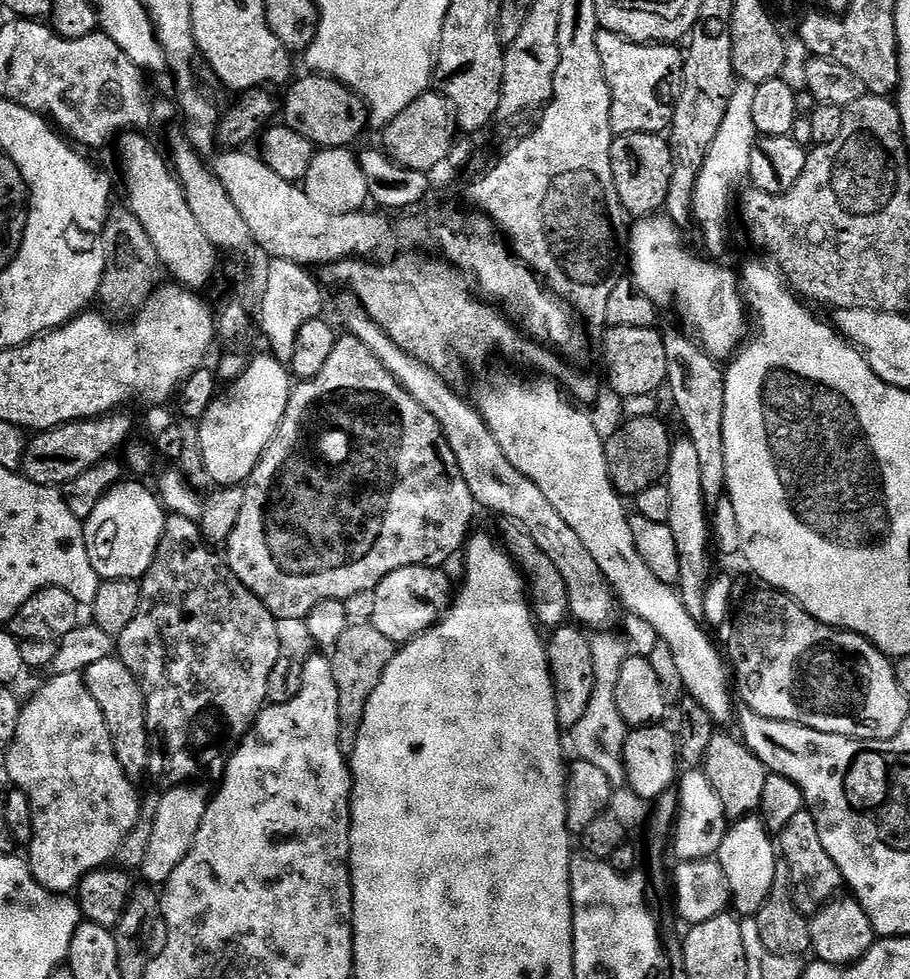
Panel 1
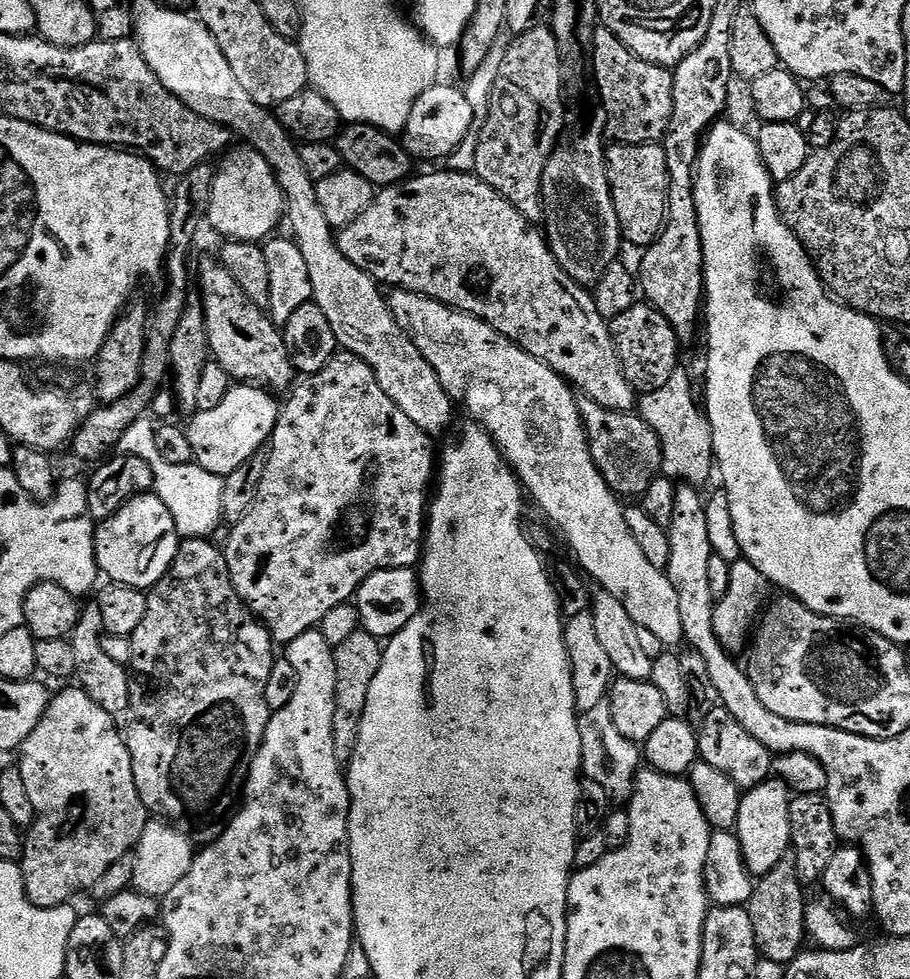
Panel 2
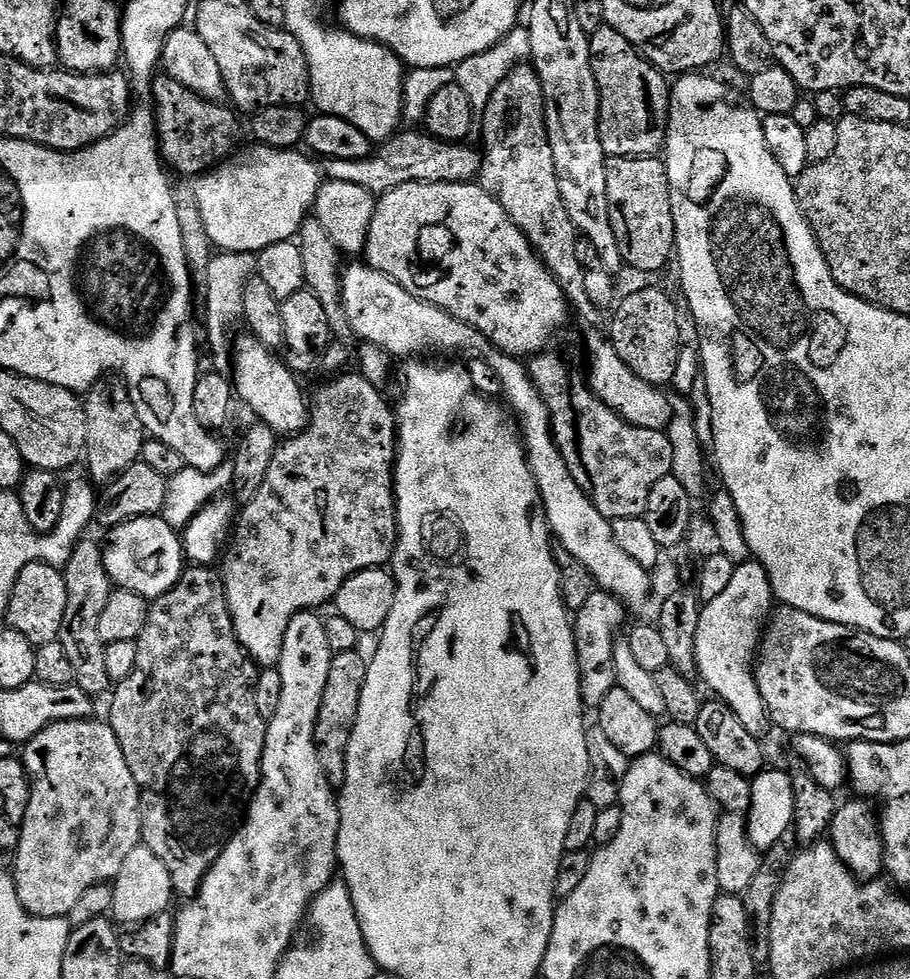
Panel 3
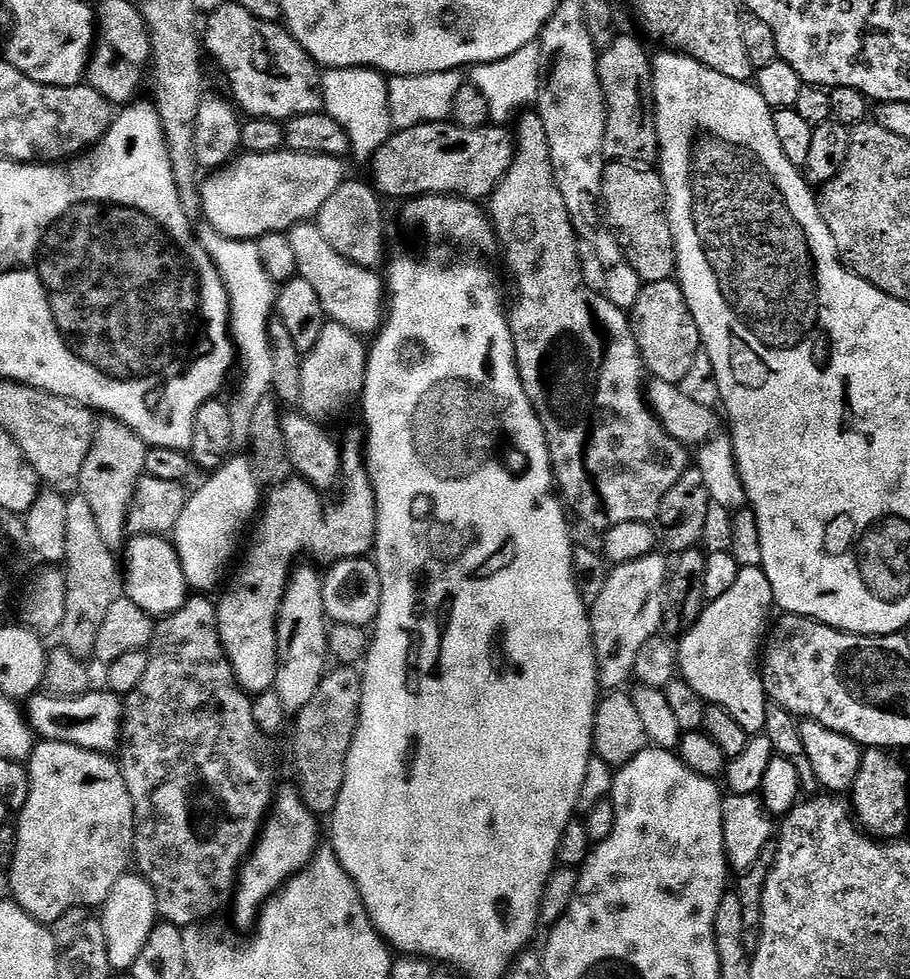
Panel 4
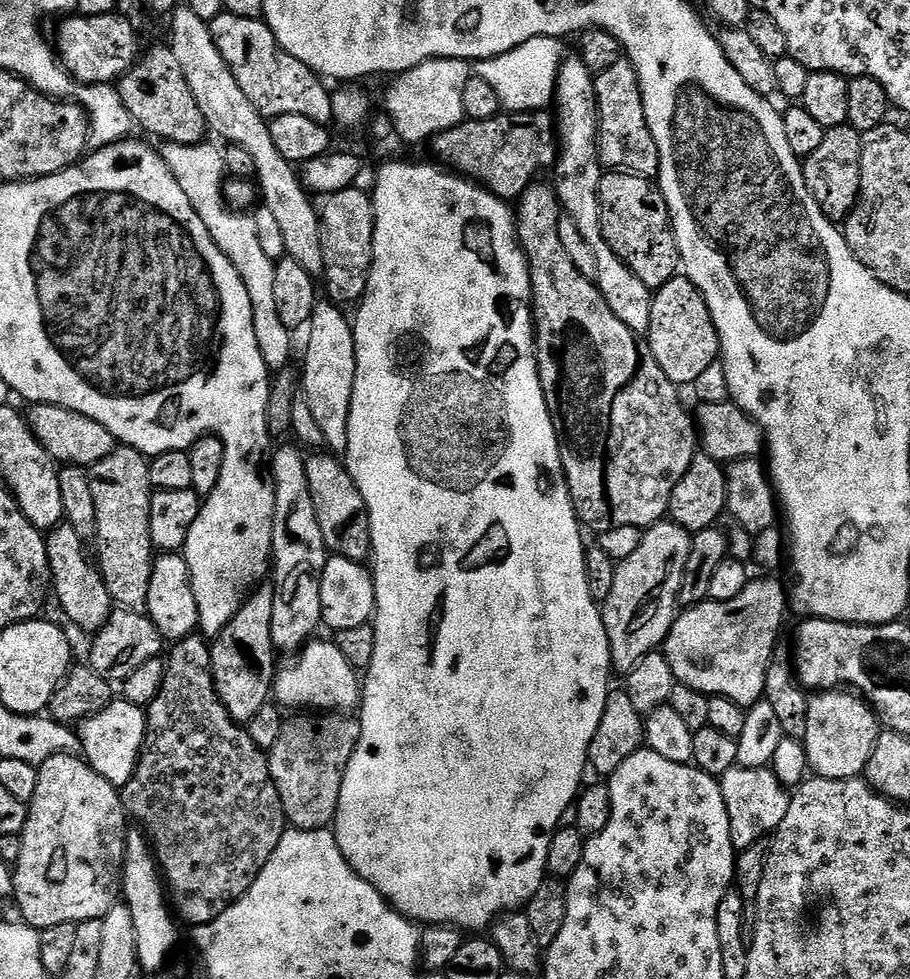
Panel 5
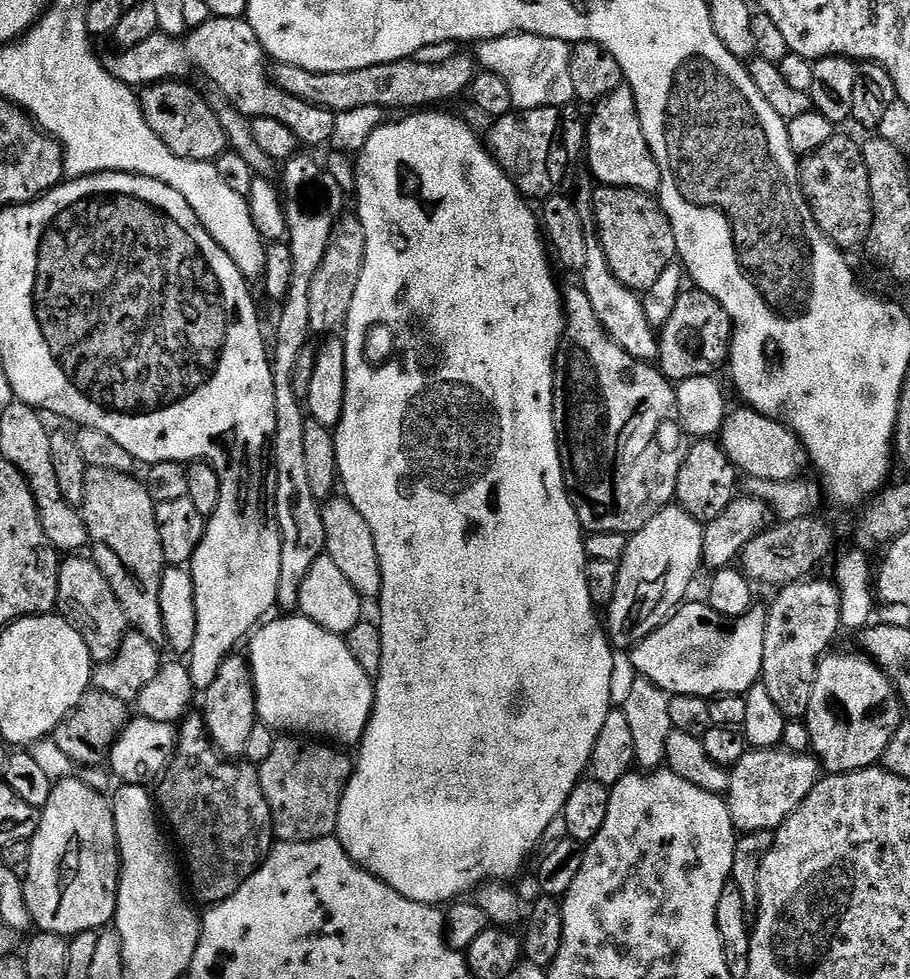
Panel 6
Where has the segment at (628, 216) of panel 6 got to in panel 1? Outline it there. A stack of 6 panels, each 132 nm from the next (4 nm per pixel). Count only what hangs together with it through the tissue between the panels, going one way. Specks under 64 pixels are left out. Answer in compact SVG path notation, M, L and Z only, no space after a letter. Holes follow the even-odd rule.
M635 132L629 136L617 135L610 150L610 166L614 186L618 190L621 209L632 218L655 216L663 209L672 177L672 153L665 141L656 134Z

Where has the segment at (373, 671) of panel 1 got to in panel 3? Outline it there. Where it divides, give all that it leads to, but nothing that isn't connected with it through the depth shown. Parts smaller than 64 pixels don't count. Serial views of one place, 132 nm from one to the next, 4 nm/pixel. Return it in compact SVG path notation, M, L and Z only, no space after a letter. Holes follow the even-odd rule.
M363 651L335 653L330 662L330 678L326 678L326 690L322 690L322 706L316 723L318 758L322 758L322 770L334 786L343 785L346 774L346 754L350 746L350 734L358 718L358 702L362 702L362 686L366 686L368 660Z

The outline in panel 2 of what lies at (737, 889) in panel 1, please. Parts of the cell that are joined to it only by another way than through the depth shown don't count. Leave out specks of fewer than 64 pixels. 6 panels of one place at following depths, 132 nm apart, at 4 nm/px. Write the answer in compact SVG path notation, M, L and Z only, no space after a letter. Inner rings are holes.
M769 778L757 788L747 789L740 797L738 822L735 826L736 837L740 840L742 854L749 872L761 878L773 870L782 856L792 847L790 830L790 789L779 778Z

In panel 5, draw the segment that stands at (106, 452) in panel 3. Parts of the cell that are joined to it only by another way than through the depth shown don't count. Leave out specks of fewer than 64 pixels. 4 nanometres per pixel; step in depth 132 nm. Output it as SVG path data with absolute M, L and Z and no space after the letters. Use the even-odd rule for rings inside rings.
M118 446L88 472L94 496L96 556L98 571L113 605L144 612L148 607L154 549L150 538L150 502L153 487L148 482L148 460L133 448Z

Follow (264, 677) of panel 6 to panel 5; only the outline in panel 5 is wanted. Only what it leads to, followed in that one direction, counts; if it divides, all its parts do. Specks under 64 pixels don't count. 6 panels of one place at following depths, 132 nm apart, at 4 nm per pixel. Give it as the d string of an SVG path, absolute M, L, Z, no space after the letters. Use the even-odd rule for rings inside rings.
M320 639L305 644L295 658L289 659L292 661L285 668L283 665L277 671L274 677L274 700L277 705L285 709L296 708L292 710L352 710L359 705L362 680L357 669L342 658L342 650L338 650L334 642L328 641L327 644Z

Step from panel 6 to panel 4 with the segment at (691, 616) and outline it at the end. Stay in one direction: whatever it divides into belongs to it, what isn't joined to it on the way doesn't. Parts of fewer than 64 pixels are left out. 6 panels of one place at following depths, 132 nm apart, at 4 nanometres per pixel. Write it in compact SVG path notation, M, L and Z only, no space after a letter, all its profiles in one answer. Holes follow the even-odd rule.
M741 568L734 586L730 586L722 598L707 601L698 619L678 640L678 672L682 679L694 686L694 690L698 690L700 697L709 705L726 709L738 726L750 734L763 733L766 726L766 710L770 701L764 692L762 641L770 628L775 602L770 578L766 578L763 568Z

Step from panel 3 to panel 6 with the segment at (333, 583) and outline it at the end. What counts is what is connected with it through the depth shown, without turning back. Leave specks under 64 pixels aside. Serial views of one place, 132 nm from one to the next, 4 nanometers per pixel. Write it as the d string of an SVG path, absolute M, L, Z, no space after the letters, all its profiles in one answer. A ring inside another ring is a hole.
M240 654L226 657L218 670L218 678L214 678L214 682L210 682L210 686L203 689L202 696L204 727L208 730L211 747L216 747L224 756L243 757L246 741L250 739L250 730L258 727L256 693L252 690L250 666L245 657Z

